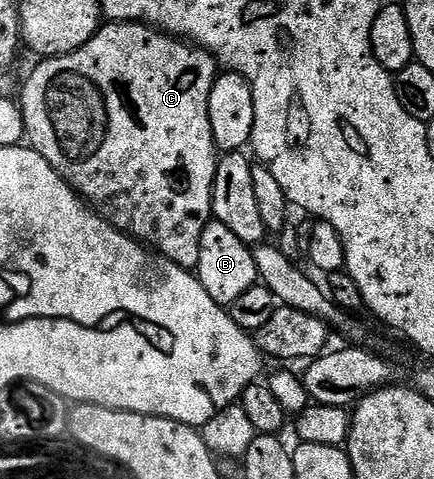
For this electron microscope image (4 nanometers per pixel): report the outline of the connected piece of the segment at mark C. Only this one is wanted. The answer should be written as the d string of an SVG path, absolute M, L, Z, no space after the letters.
M125 22L108 25L105 25L100 33L91 38L81 50L63 56L52 56L41 61L36 66L32 76L23 83L24 102L22 101L22 109L27 141L30 143L31 149L40 153L71 184L72 189L85 202L95 207L111 226L127 234L128 237L135 238L137 242L151 248L155 253L163 254L171 262L177 262L178 265L184 266L187 270L195 271L200 264L204 230L214 218L212 215L212 193L215 190L217 193L218 190L218 182L216 186L218 147L212 131L212 117L210 116L212 90L218 81L218 73L216 74L217 55L211 50L189 44L171 33L161 32L148 24Z

